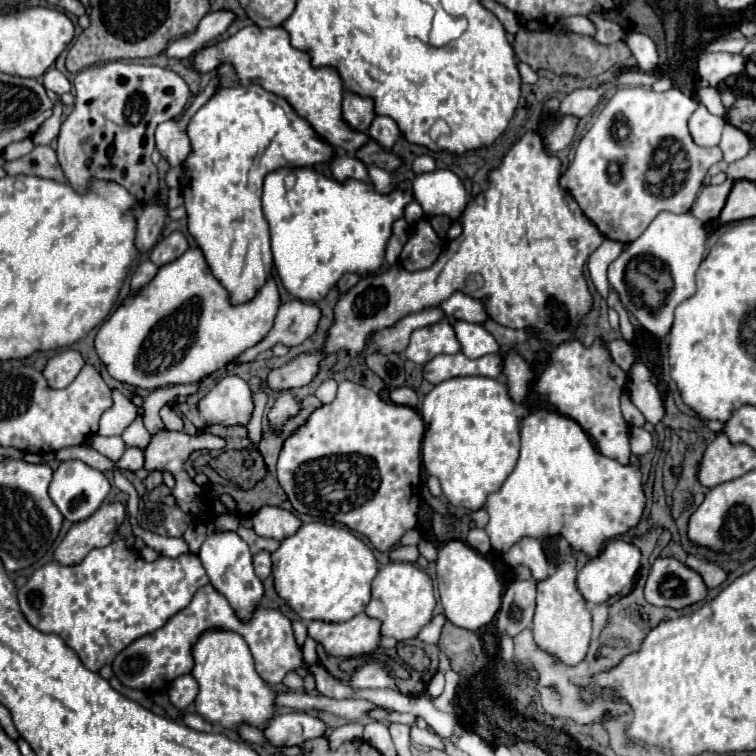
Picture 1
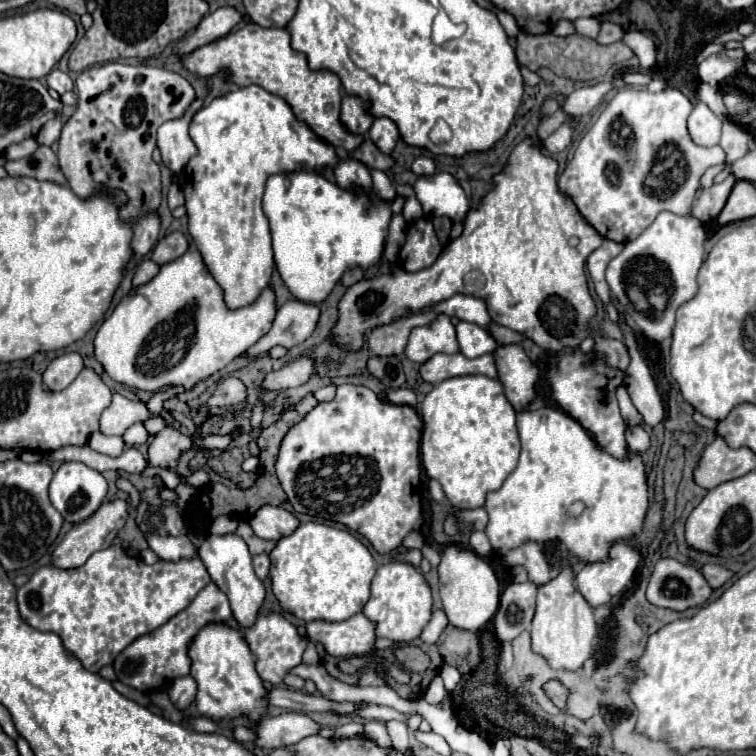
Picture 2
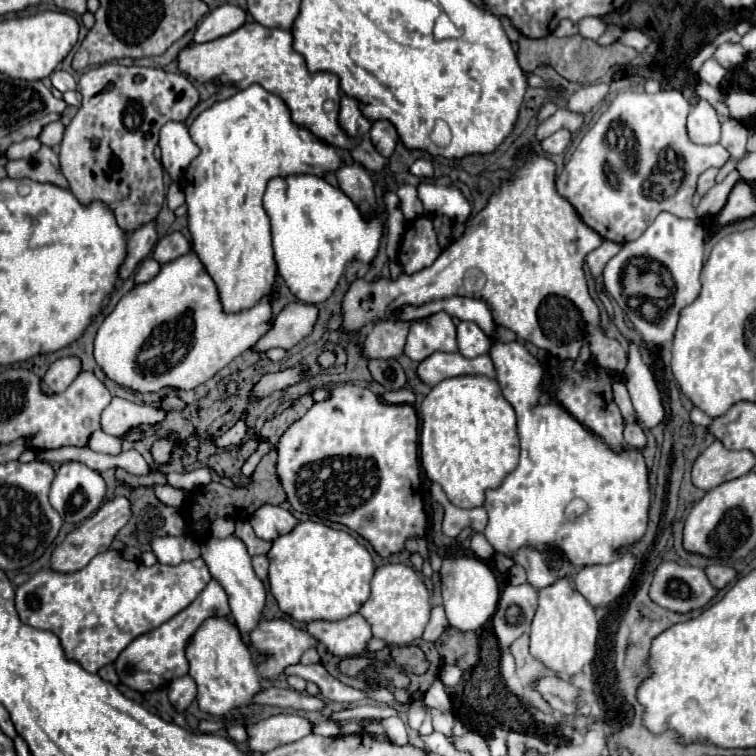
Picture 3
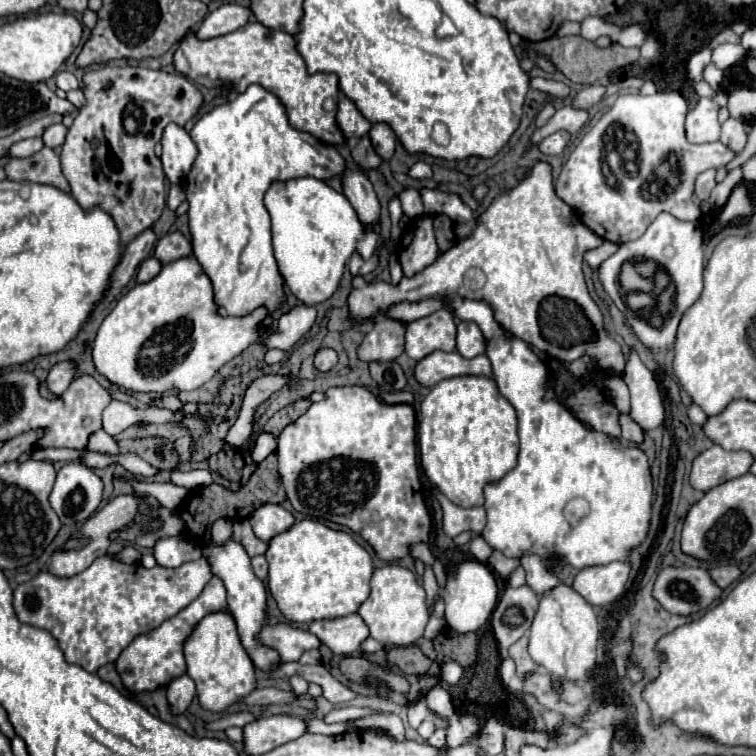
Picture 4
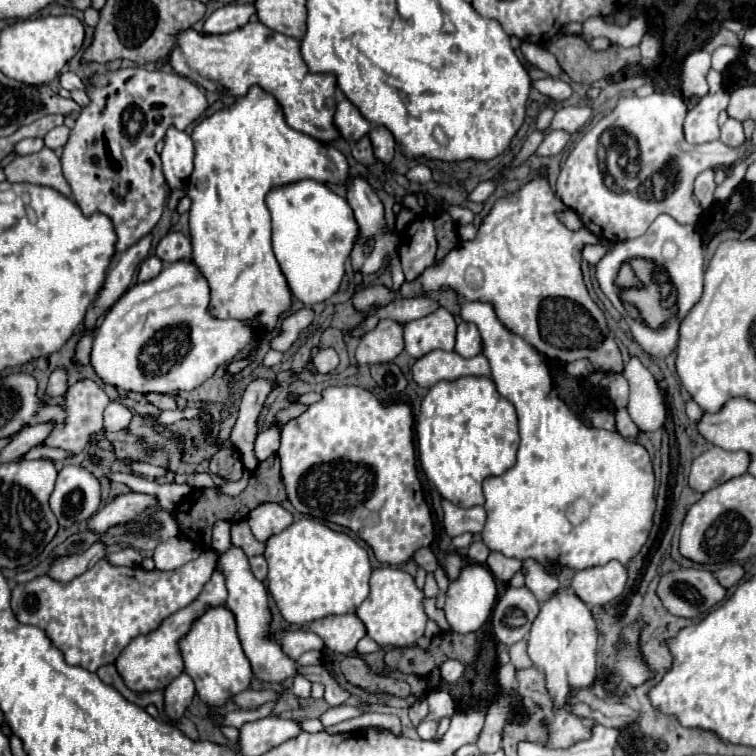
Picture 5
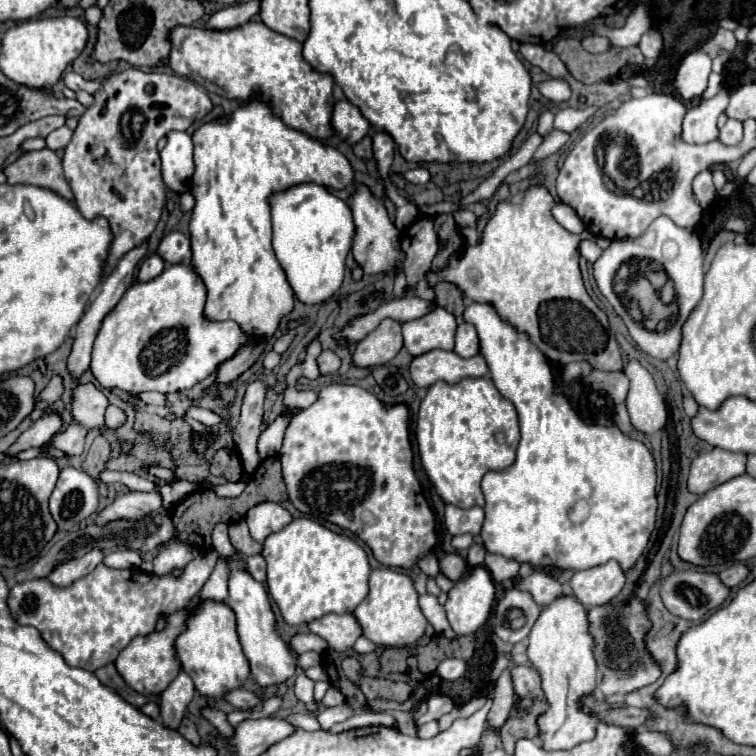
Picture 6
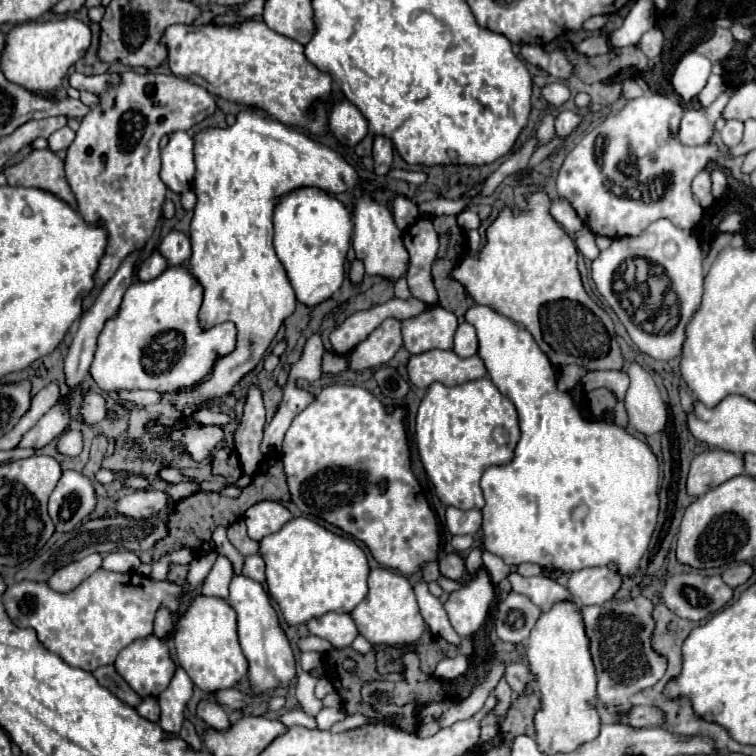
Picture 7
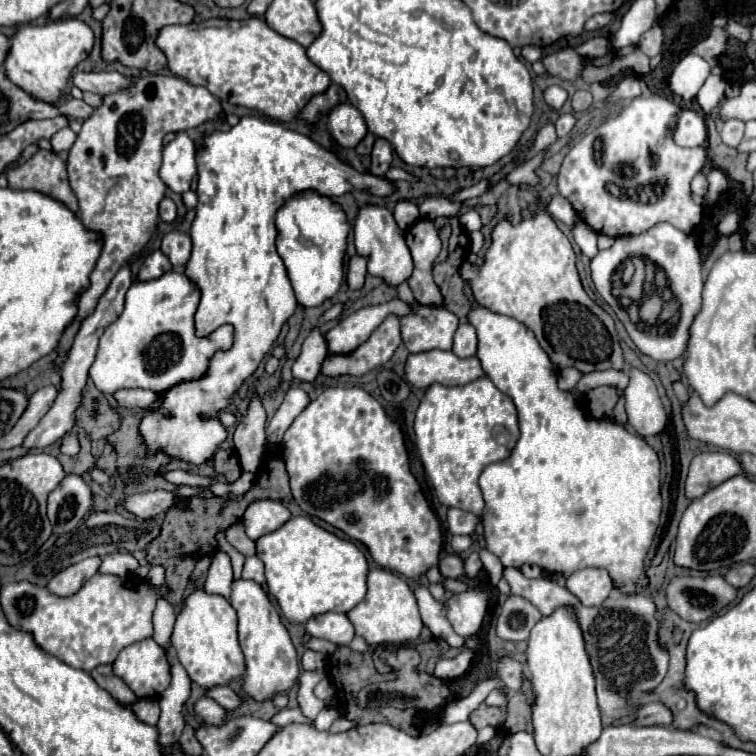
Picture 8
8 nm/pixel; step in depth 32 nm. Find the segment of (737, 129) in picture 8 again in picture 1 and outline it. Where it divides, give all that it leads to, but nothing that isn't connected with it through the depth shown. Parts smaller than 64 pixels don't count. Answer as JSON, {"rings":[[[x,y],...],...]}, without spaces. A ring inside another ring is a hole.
{"rings":[[[726,124],[720,140],[720,150],[724,152],[726,162],[736,162],[750,152],[750,140],[748,136],[744,136],[744,132]]]}

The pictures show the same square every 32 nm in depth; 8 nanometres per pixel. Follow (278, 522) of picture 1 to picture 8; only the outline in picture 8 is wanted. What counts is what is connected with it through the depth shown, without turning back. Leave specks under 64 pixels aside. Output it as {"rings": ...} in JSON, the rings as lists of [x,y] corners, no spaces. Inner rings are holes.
{"rings":[[[256,500],[244,512],[246,534],[252,540],[258,540],[264,534],[278,530],[284,522],[290,520],[290,510],[276,500]]]}

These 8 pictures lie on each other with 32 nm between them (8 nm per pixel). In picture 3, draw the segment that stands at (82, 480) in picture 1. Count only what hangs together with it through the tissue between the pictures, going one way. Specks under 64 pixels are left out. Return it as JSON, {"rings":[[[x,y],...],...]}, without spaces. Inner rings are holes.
{"rings":[[[66,462],[54,476],[50,502],[62,520],[80,524],[92,516],[106,494],[104,478],[82,462]]]}

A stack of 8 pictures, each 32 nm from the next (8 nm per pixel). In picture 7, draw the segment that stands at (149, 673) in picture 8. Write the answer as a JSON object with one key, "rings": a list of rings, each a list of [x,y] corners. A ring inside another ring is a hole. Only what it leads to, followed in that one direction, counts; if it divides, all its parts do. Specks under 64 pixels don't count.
{"rings":[[[170,630],[164,638],[158,638],[158,636],[146,636],[144,640],[134,640],[130,646],[126,646],[114,666],[116,666],[116,672],[126,680],[126,684],[136,692],[140,694],[142,698],[148,698],[148,696],[160,696],[160,692],[164,692],[164,688],[168,688],[172,676],[174,676],[174,670],[176,670],[176,664],[170,656],[170,640],[174,638],[174,630]]]}

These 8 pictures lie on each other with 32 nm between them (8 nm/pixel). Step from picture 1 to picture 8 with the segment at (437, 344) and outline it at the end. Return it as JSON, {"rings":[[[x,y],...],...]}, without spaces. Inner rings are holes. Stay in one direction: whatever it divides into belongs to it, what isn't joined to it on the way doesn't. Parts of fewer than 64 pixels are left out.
{"rings":[[[418,306],[416,312],[400,318],[402,340],[408,352],[418,354],[426,350],[452,350],[452,338],[458,328],[458,318],[450,310],[436,306]]]}

